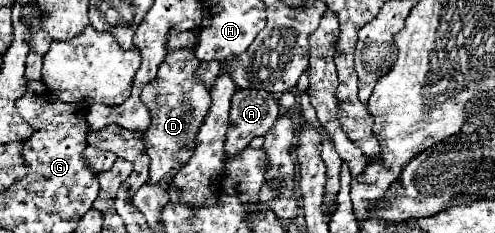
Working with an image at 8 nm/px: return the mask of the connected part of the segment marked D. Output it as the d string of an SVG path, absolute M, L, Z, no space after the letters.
M179 48L173 50L165 56L165 60L159 66L157 78L147 84L143 92L143 102L147 104L153 120L149 130L143 134L145 142L145 152L151 158L151 168L149 168L149 180L147 184L159 184L161 180L169 180L167 184L167 194L169 194L169 204L181 202L181 188L173 186L173 176L185 166L185 162L193 156L197 144L197 132L209 112L211 106L211 96L203 80L197 76L197 70L201 66L201 60L195 56L193 48Z

